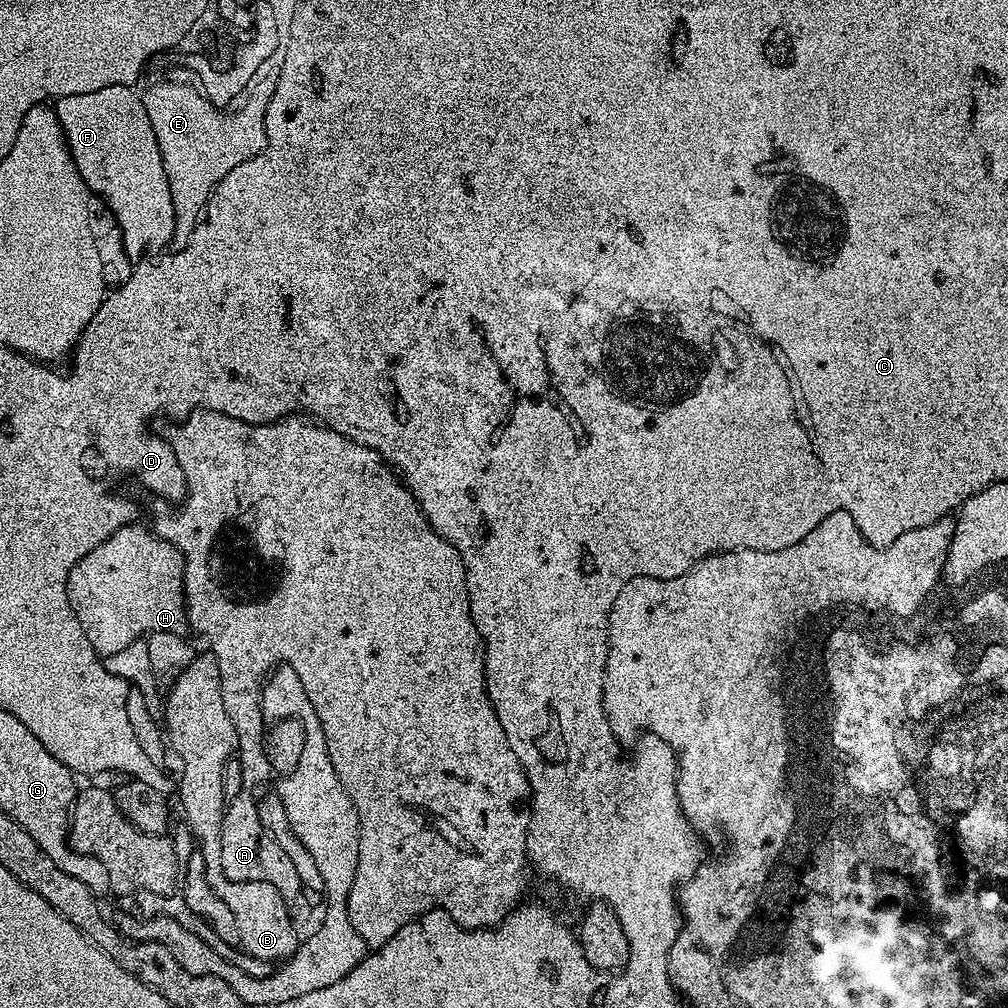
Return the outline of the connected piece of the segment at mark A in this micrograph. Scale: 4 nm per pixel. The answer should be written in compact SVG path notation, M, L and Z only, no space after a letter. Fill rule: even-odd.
M248 790L240 791L229 802L226 822L218 825L220 832L220 872L223 879L239 886L243 880L264 880L269 889L284 900L292 900L300 892L300 872L286 849L264 833L260 808Z

